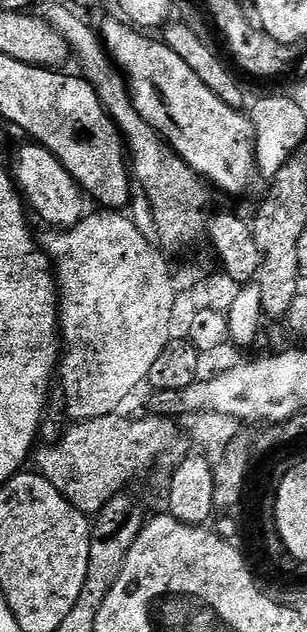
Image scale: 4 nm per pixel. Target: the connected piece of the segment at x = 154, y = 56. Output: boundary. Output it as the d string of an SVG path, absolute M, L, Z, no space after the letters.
M117 19L118 21L106 21L100 25L100 36L102 44L106 47L106 52L109 53L115 65L122 70L130 91L130 96L134 99L136 111L140 111L140 115L147 121L153 129L158 132L168 142L171 149L178 154L182 160L189 163L199 176L210 182L216 189L223 189L226 193L246 193L254 185L254 180L259 180L258 159L256 156L256 126L249 116L245 117L245 112L242 109L233 109L228 103L224 103L224 99L220 99L220 95L216 95L212 91L208 91L208 87L204 87L204 83L200 83L200 75L196 75L196 71L192 71L192 67L188 67L188 63L184 63L184 59L180 59L180 55L176 55L176 51L172 51L166 46L165 40L158 39L153 41L153 36L147 35L143 30L127 23L125 20Z

